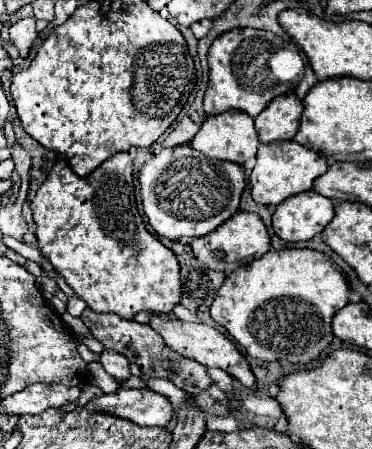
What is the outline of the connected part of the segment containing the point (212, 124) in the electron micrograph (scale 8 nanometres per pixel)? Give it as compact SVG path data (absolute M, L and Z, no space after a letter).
M238 110L210 116L192 138L192 148L218 160L244 164L256 156L258 132L254 120Z

